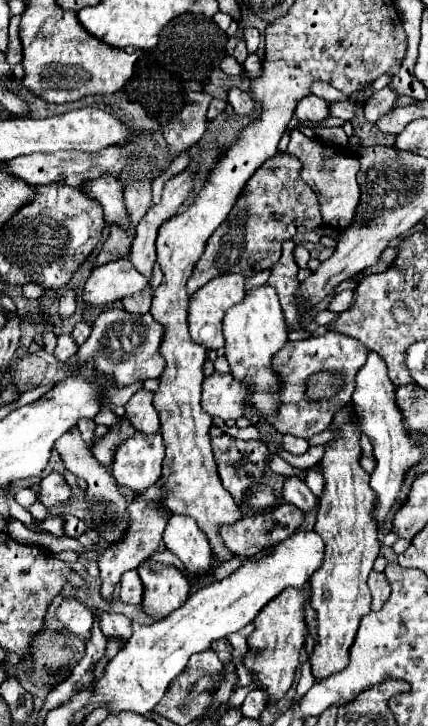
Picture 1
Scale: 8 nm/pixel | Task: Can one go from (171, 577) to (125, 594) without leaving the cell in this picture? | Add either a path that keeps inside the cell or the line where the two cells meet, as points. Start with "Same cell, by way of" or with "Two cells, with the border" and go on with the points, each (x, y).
Two cells, with the border (137, 569), (138, 573), (140, 574), (140, 579), (143, 583), (143, 599), (141, 604)

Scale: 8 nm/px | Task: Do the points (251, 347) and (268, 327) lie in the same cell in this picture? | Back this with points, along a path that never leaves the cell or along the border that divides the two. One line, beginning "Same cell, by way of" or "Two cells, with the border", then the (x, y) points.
Same cell, by way of (258, 335)

